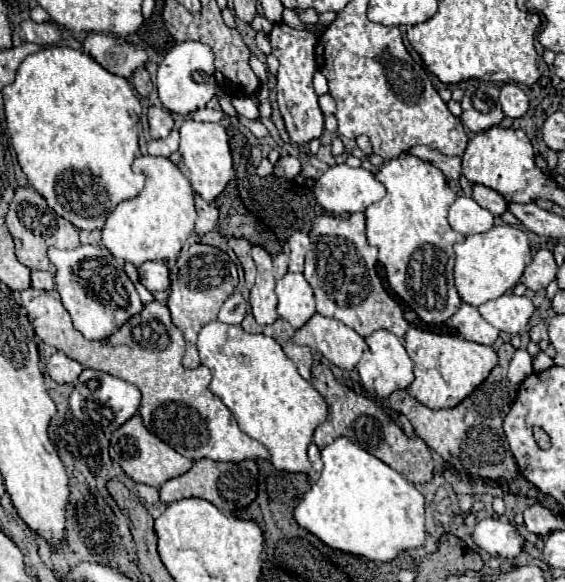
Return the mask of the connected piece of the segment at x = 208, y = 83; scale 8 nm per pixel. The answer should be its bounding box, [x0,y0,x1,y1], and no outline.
[156,41,218,116]

